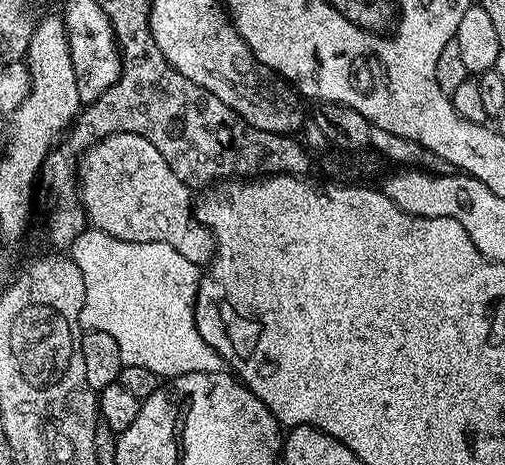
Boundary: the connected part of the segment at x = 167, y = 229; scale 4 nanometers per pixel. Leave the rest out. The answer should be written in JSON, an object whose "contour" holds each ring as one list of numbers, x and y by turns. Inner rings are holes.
{"contour":[[108,134,106,138,94,142,91,149,84,151,80,158,81,163,77,166,77,182,81,185,79,205,85,212,86,223,92,229,105,232,107,236,115,236,119,240,127,240,128,242,162,242,163,244,171,244,171,248,175,248,175,252,187,256,187,260,191,260,198,268,204,267,213,261,213,256,217,253,217,242,213,238,213,231,204,222,197,219,194,191,183,180,179,180,179,176,175,176,175,172,171,172,171,164,167,164,167,160,163,160,163,152,159,152,159,148,155,148,155,144,151,144,151,140,147,140,138,134]]}

